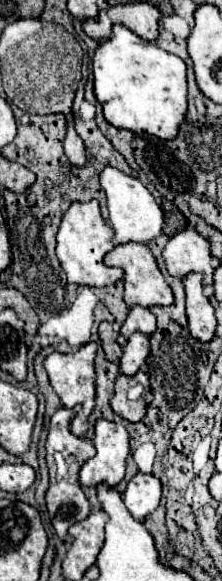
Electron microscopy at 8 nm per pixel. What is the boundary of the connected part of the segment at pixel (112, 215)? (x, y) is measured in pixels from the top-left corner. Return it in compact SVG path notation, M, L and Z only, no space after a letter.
M105 167L101 171L101 187L107 193L109 219L115 229L115 243L149 243L163 233L163 209L157 205L151 191L137 177L125 175L113 167Z

